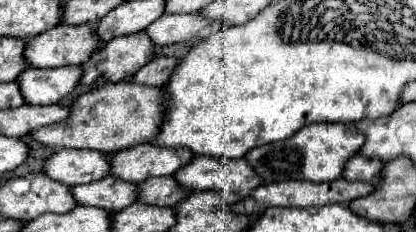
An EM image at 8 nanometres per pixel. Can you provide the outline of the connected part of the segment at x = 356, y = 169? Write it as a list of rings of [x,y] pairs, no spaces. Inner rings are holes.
[[[354,154],[354,156],[350,156],[350,160],[342,172],[342,178],[348,182],[374,182],[380,168],[382,168],[382,160],[364,158],[360,154]]]

